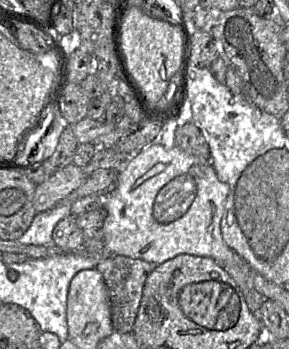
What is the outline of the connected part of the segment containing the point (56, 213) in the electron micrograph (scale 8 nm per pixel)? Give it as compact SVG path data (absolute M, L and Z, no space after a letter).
M57 205L56 207L36 214L32 224L19 243L23 245L54 245L52 233L55 226L64 218L71 216L71 205Z

